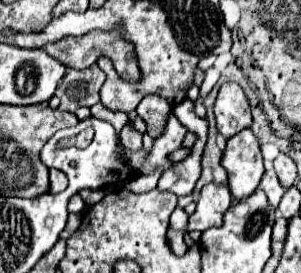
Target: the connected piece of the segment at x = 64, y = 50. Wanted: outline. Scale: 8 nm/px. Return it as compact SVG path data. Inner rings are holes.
M116 27L110 29L110 31L90 31L90 33L82 35L82 37L64 37L60 41L56 41L56 43L44 45L44 51L50 53L52 57L56 57L66 67L72 67L72 69L86 69L86 67L94 65L100 55L108 55L112 59L118 75L124 81L140 81L140 77L142 77L142 71L138 69L138 59L136 59L134 45L130 41L126 41Z

